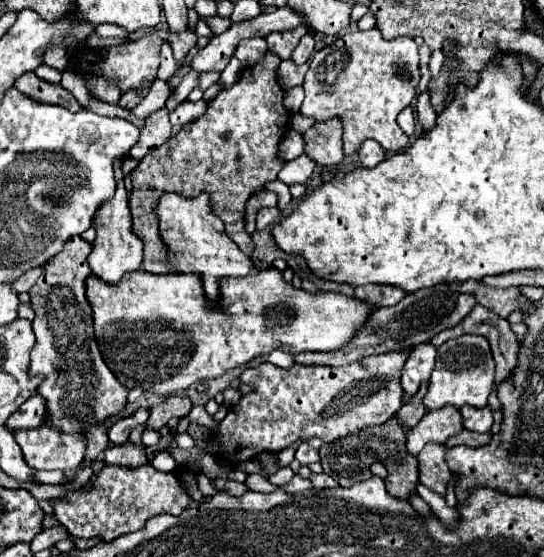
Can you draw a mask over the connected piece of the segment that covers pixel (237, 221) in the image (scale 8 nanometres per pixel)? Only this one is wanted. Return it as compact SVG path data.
M267 52L255 66L249 66L243 70L241 78L231 86L231 88L223 88L215 100L209 102L207 112L197 118L191 124L185 124L177 136L169 138L167 144L163 144L161 148L151 150L141 162L139 166L131 172L131 194L129 194L129 206L131 206L131 216L133 216L133 230L135 234L143 240L145 244L145 256L143 256L143 270L151 272L151 274L169 274L169 266L163 262L165 258L165 244L161 244L159 240L159 232L157 232L157 220L153 214L153 206L157 202L157 198L163 192L179 192L183 196L197 196L203 190L211 194L211 208L215 210L215 214L223 220L225 224L225 232L227 236L247 254L251 256L253 252L253 240L251 236L243 230L245 228L245 202L259 190L265 190L267 182L277 180L279 170L285 166L285 160L279 158L279 140L283 136L283 132L287 130L289 124L289 110L283 106L283 96L285 90L279 84L277 78L277 70L279 70L281 58L275 56L273 52Z

